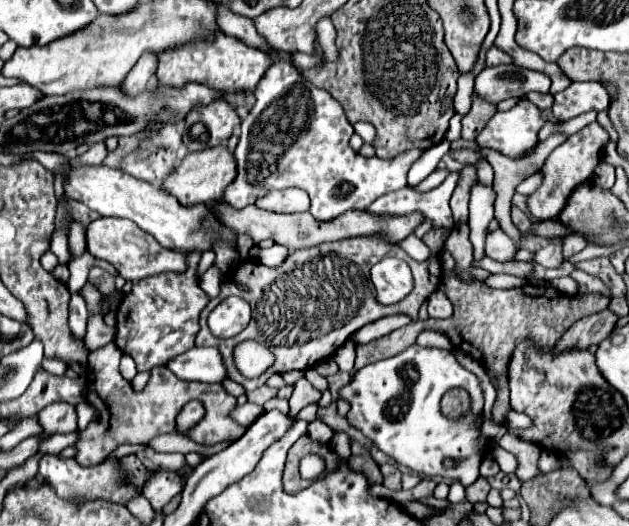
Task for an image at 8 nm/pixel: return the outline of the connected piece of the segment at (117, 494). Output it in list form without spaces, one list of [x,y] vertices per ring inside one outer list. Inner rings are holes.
[[[44,455],[40,461],[40,471],[38,475],[42,475],[44,479],[48,479],[48,483],[54,487],[54,491],[62,497],[62,499],[108,499],[120,505],[126,505],[126,501],[130,501],[130,497],[138,495],[138,489],[132,485],[120,485],[120,469],[118,469],[118,461],[102,461],[98,465],[92,467],[82,467],[76,463],[76,459],[64,459],[60,455]]]

